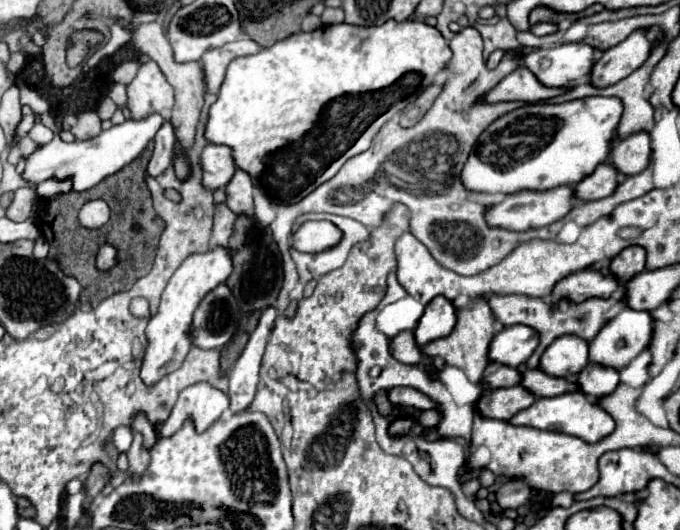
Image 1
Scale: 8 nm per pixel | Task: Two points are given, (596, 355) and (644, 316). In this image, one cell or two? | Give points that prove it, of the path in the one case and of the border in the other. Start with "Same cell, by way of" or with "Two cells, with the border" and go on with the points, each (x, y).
Same cell, by way of (607, 337)

